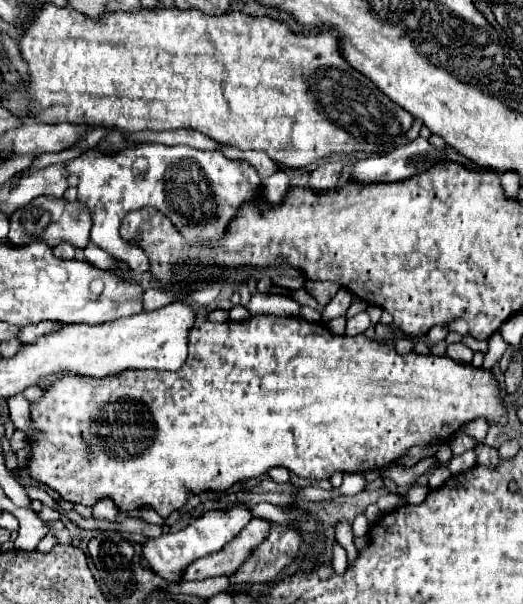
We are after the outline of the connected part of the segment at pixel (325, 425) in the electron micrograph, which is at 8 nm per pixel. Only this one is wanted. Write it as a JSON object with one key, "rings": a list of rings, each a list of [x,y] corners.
{"rings":[[[255,315],[255,317],[249,317],[247,321],[227,321],[227,323],[203,323],[201,327],[195,327],[191,329],[189,333],[189,357],[185,361],[185,365],[179,369],[179,371],[157,371],[157,369],[133,369],[133,371],[125,371],[125,373],[117,373],[117,375],[109,375],[109,377],[101,377],[99,379],[99,393],[95,397],[95,387],[93,387],[93,381],[91,377],[85,377],[83,379],[83,395],[79,395],[77,391],[77,385],[73,385],[77,381],[69,381],[69,377],[63,377],[63,379],[57,379],[53,385],[49,385],[49,389],[41,395],[39,401],[30,404],[30,417],[32,420],[32,427],[36,432],[36,435],[29,440],[29,445],[31,445],[31,459],[27,463],[27,469],[29,469],[29,475],[55,489],[65,501],[71,501],[71,503],[81,503],[81,505],[89,505],[93,507],[97,501],[101,499],[111,499],[115,503],[115,507],[119,511],[133,511],[133,509],[143,509],[143,507],[151,507],[153,511],[157,511],[161,517],[167,517],[171,515],[173,511],[181,509],[185,503],[187,503],[187,497],[189,495],[199,495],[203,491],[223,491],[223,489],[229,489],[231,485],[239,483],[239,481],[245,481],[245,479],[255,479],[259,475],[263,475],[265,471],[269,471],[271,467],[285,467],[289,469],[291,473],[299,475],[299,477],[307,477],[307,479],[329,479],[335,471],[341,471],[341,473],[359,473],[359,471],[373,471],[373,469],[383,469],[383,467],[389,467],[393,465],[399,457],[407,455],[407,451],[413,447],[413,445],[431,445],[435,441],[445,441],[447,437],[455,435],[457,429],[465,423],[469,423],[471,419],[475,417],[485,417],[489,421],[489,425],[505,425],[507,417],[505,417],[505,403],[501,401],[501,391],[499,391],[499,385],[495,381],[495,375],[487,369],[475,369],[471,365],[461,365],[461,363],[455,363],[451,361],[449,357],[437,357],[437,355],[417,355],[417,353],[407,353],[407,355],[399,355],[395,351],[393,345],[387,345],[387,343],[379,343],[379,341],[373,341],[373,339],[367,339],[365,335],[355,335],[355,337],[339,337],[339,335],[333,335],[323,323],[309,323],[305,321],[303,317],[277,317],[277,315]]]}

